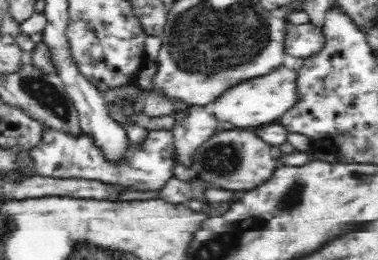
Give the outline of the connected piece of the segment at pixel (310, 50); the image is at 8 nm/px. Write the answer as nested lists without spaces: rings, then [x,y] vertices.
[[[307,22],[299,25],[289,24],[284,44],[291,61],[296,58],[306,59],[315,55],[323,49],[325,42],[326,37],[322,26]]]

